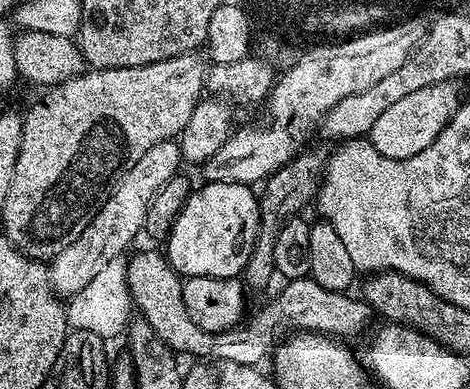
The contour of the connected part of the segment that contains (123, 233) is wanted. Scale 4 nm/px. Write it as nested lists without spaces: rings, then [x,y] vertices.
[[[176,140],[164,141],[155,143],[151,151],[146,151],[139,158],[139,163],[121,174],[112,193],[101,202],[87,227],[83,227],[83,235],[79,235],[75,243],[63,247],[63,251],[59,251],[59,255],[48,262],[49,286],[54,293],[65,299],[72,297],[80,289],[87,287],[87,283],[91,283],[91,279],[99,275],[100,269],[111,263],[111,259],[122,256],[126,252],[124,249],[137,236],[142,236],[151,199],[155,199],[155,195],[169,180],[178,176],[180,169],[177,168],[182,168],[182,165],[180,144]]]

